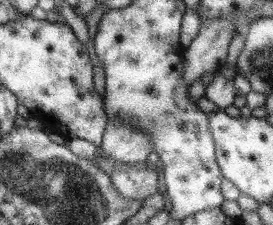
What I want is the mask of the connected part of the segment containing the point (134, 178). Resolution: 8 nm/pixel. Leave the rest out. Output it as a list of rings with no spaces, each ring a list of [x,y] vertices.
[[[154,167],[116,171],[110,176],[115,189],[125,199],[145,201],[158,192],[160,171]]]

